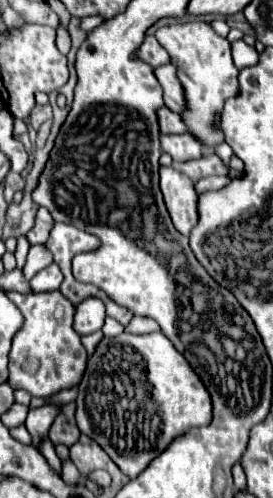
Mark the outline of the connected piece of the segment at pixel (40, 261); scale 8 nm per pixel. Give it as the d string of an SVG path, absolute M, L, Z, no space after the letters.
M33 245L29 249L29 255L27 255L27 263L25 263L25 279L31 279L37 271L49 267L53 263L53 255L47 251L45 245Z

